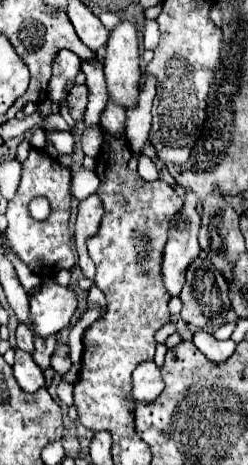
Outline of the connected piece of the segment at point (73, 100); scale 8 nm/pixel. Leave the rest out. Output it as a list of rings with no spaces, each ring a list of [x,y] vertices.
[[[87,84],[73,86],[71,92],[69,92],[69,96],[67,96],[67,106],[69,106],[69,112],[75,121],[83,119],[87,108],[87,96],[89,96]]]

